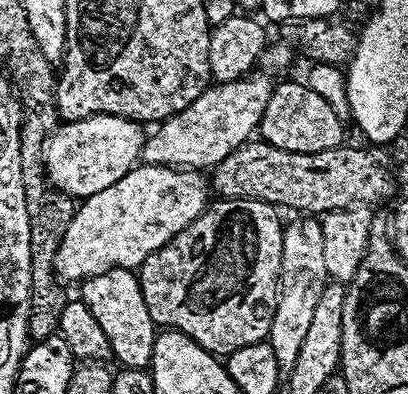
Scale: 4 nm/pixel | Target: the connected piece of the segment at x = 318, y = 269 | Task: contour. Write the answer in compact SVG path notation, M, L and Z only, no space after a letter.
M306 217L303 223L294 223L282 233L282 252L280 253L281 275L278 277L278 304L272 317L268 342L272 353L276 353L279 372L288 373L296 365L304 337L312 322L312 312L324 293L328 276L324 265L324 237L322 225L317 218Z

